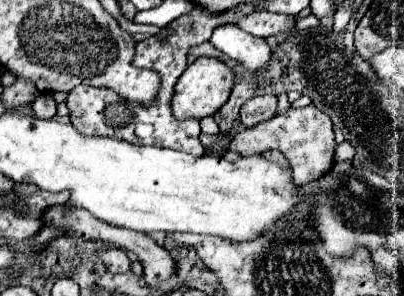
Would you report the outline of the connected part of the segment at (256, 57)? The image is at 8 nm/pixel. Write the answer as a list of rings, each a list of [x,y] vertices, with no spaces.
[[[232,24],[218,26],[212,32],[210,42],[214,48],[218,48],[220,52],[228,54],[232,60],[244,66],[248,82],[260,80],[260,74],[268,68],[272,58],[272,48],[266,44],[264,38],[250,36],[248,32],[242,32],[238,26]]]

